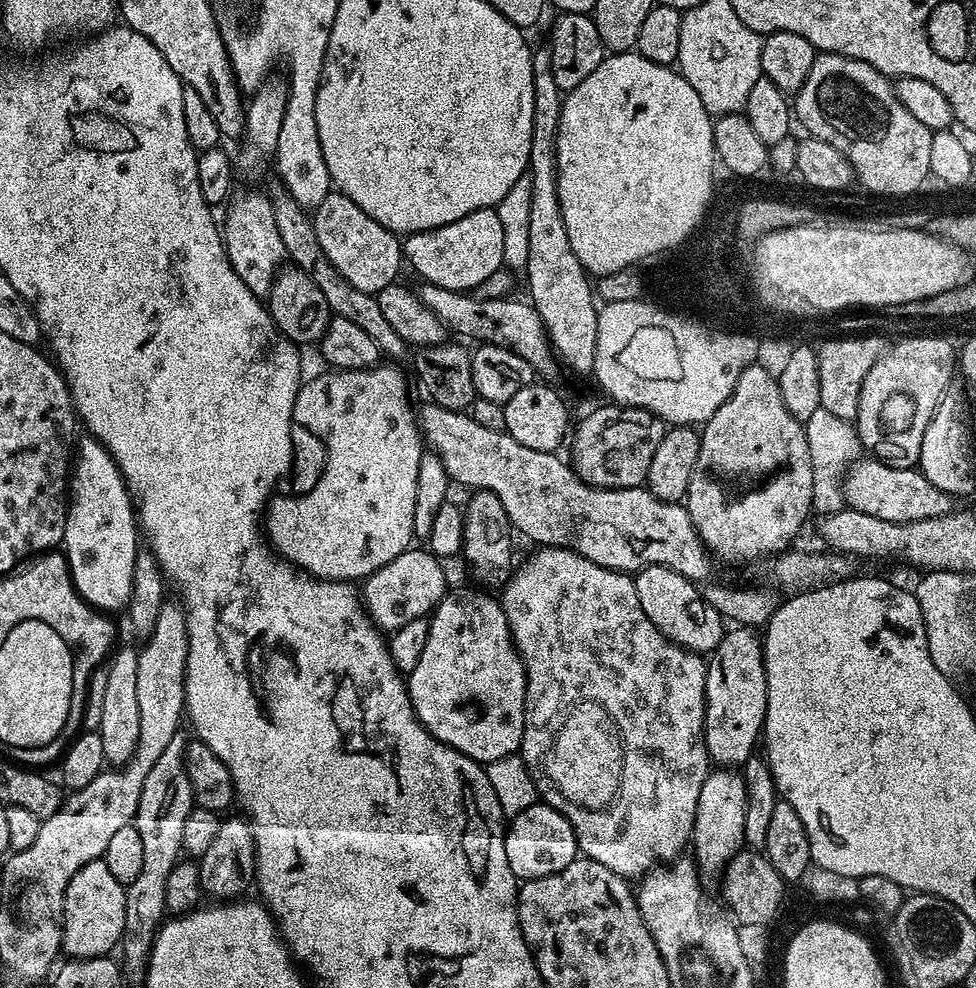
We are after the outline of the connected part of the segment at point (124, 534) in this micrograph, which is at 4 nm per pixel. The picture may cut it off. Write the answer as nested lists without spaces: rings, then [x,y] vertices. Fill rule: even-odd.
[[[81,436],[74,448],[74,467],[70,472],[70,503],[62,552],[80,597],[92,607],[112,614],[115,608],[127,609],[132,593],[138,521],[128,485],[114,458],[92,436]]]

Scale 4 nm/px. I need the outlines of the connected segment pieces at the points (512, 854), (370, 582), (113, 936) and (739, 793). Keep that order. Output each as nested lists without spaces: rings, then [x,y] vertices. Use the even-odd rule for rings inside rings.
[[[543,802],[526,806],[526,810],[511,817],[504,833],[504,845],[506,862],[510,862],[510,870],[520,882],[546,878],[546,874],[558,874],[558,870],[566,870],[570,862],[578,859],[576,835],[570,822],[566,822],[558,810]]]
[[[409,546],[394,562],[382,566],[374,575],[365,579],[362,599],[376,627],[391,634],[396,629],[414,622],[414,618],[425,618],[437,602],[449,591],[450,584],[444,577],[444,568],[439,559],[427,547]]]
[[[103,858],[90,862],[70,878],[64,895],[64,943],[63,951],[69,957],[85,960],[109,955],[119,945],[126,922],[125,885],[110,874]]]
[[[717,767],[709,771],[706,782],[702,782],[702,794],[698,794],[698,810],[692,827],[690,852],[701,877],[719,877],[727,868],[732,856],[745,847],[744,827],[746,826],[746,786],[744,777],[739,771]]]

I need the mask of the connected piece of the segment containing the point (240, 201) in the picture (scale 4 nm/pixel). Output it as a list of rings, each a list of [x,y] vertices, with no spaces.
[[[260,190],[248,191],[252,192],[244,192],[240,197],[237,195],[227,205],[229,208],[224,220],[222,216],[222,239],[226,254],[230,258],[230,266],[234,266],[238,278],[242,278],[246,286],[250,286],[254,295],[264,298],[272,291],[276,273],[280,271],[286,257],[282,237],[278,234],[271,199],[265,193],[263,196],[262,193],[256,192]]]

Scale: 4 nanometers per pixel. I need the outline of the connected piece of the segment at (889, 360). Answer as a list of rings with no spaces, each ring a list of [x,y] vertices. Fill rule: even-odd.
[[[914,336],[906,338],[884,352],[863,379],[859,392],[859,404],[854,427],[863,449],[872,450],[871,455],[895,468],[915,467],[919,463],[922,437],[936,412],[937,404],[953,381],[958,364],[956,348],[942,338]]]

